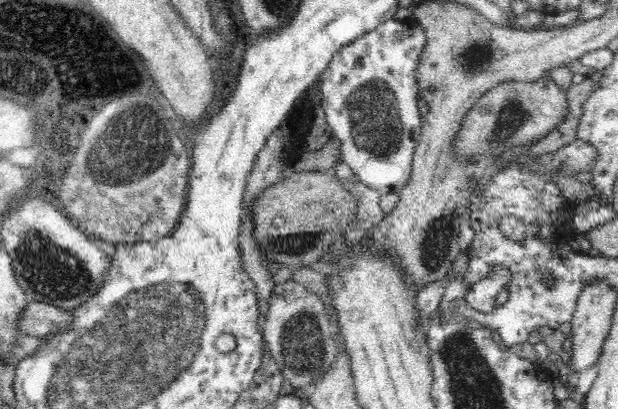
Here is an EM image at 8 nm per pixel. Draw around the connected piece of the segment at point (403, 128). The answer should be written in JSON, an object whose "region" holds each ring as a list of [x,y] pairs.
{"region":[[[409,18],[406,21],[397,21],[390,19],[380,24],[371,32],[366,32],[363,36],[353,40],[351,44],[346,44],[335,53],[330,59],[329,66],[323,70],[320,80],[320,92],[322,98],[322,108],[326,114],[326,121],[332,128],[332,137],[337,138],[340,142],[340,151],[342,154],[342,160],[348,164],[356,177],[366,186],[377,190],[381,195],[389,194],[389,192],[399,192],[403,186],[407,186],[409,182],[409,176],[412,172],[413,155],[418,145],[418,140],[421,134],[421,115],[418,102],[418,95],[420,94],[420,86],[417,85],[417,64],[419,64],[419,58],[421,58],[421,52],[425,48],[425,29],[419,25],[413,18]]]}

